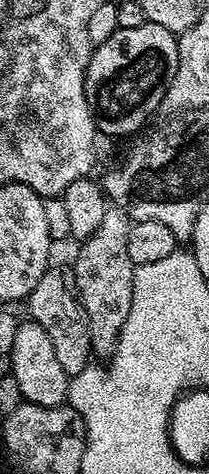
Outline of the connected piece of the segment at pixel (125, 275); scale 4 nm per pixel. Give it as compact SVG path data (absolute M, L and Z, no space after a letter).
M109 209L97 225L97 233L78 244L79 256L75 259L73 274L75 289L79 292L79 300L87 314L89 333L91 334L91 350L103 361L110 360L117 349L117 341L121 329L125 325L125 317L129 317L129 309L133 305L133 277L135 262L129 257L129 229L132 216L123 209Z

